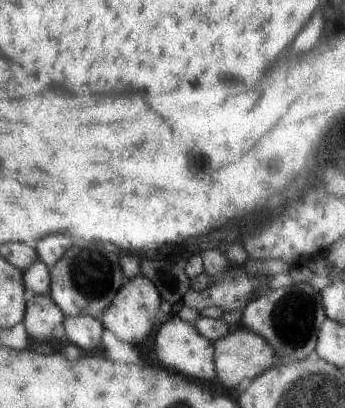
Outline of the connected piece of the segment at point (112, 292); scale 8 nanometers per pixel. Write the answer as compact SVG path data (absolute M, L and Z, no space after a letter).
M88 242L86 248L72 248L70 254L64 254L60 264L52 268L52 292L54 302L64 310L66 318L78 316L94 316L104 320L104 312L112 306L118 292L126 284L124 266L120 264L120 256L108 250L104 244Z

